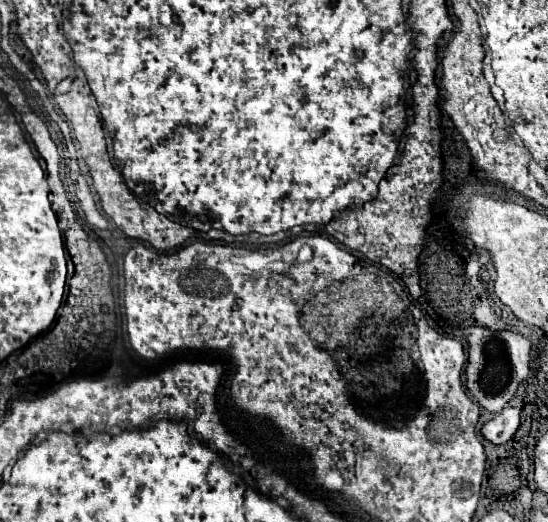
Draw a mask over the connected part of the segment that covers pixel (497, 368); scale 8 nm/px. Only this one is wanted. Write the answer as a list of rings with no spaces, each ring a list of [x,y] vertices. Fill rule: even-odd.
[[[484,326],[468,328],[466,340],[468,340],[466,388],[482,408],[490,412],[502,412],[508,400],[516,394],[518,384],[526,380],[530,374],[532,342],[514,330],[490,330]]]

